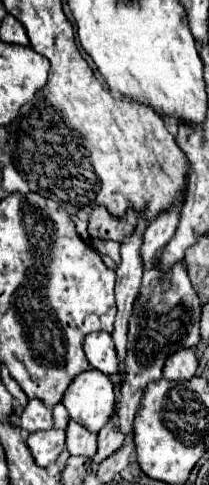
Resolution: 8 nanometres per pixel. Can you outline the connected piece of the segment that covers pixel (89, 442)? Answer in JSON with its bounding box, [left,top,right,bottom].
[66,421,98,459]

